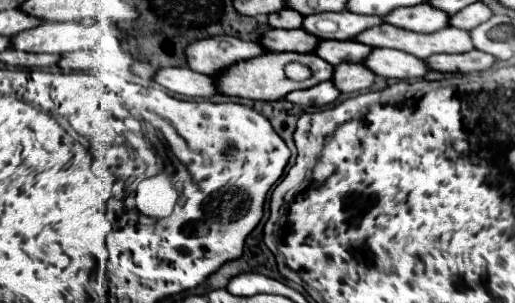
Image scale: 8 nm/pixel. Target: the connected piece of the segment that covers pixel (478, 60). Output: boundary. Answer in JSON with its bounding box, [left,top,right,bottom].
[426,49,496,73]

